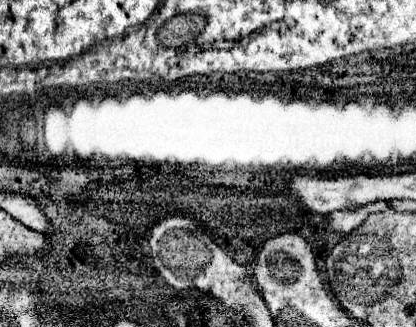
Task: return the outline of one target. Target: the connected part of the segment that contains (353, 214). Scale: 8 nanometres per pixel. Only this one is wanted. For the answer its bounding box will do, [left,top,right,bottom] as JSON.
[330,200,388,234]

